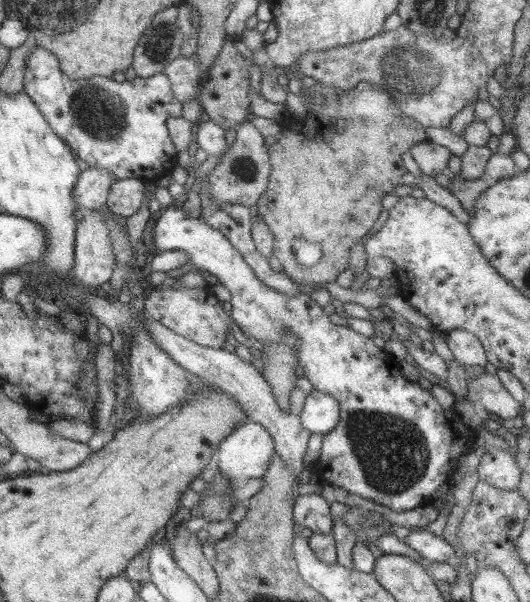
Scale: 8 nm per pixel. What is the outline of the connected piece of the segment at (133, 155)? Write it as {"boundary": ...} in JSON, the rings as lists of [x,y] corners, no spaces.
{"boundary":[[[37,47],[26,54],[24,66],[24,93],[30,97],[44,116],[50,129],[66,142],[76,159],[84,160],[88,168],[108,170],[114,179],[140,179],[144,184],[157,185],[161,176],[170,173],[176,165],[176,151],[166,130],[166,117],[182,117],[182,105],[174,99],[164,72],[147,78],[134,77],[118,83],[111,77],[94,75],[88,79],[70,79],[64,75],[58,59],[46,49]]]}

